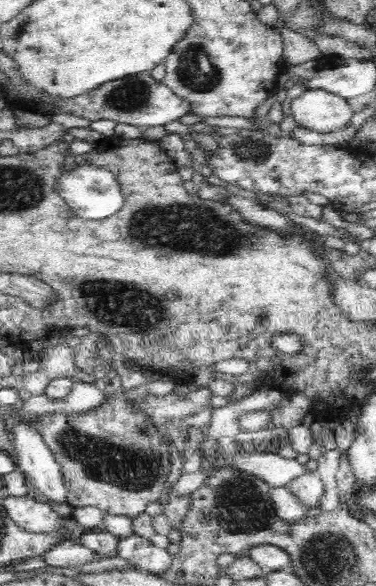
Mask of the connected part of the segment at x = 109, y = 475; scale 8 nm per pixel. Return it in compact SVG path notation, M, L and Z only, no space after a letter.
M121 393L105 401L103 407L91 411L91 414L45 413L39 416L37 428L60 465L69 506L91 506L99 509L104 516L124 515L132 518L143 512L151 502L159 500L171 470L170 446L154 421L134 411L132 403Z

